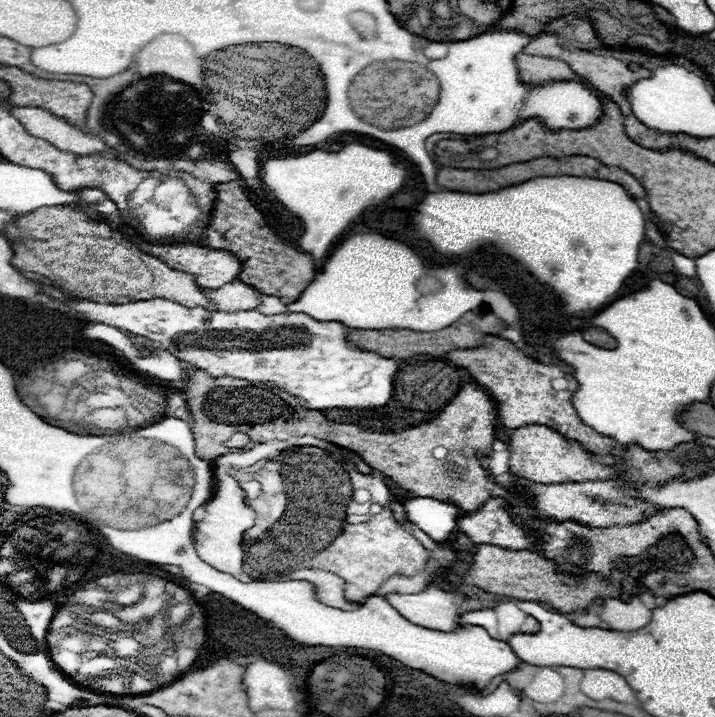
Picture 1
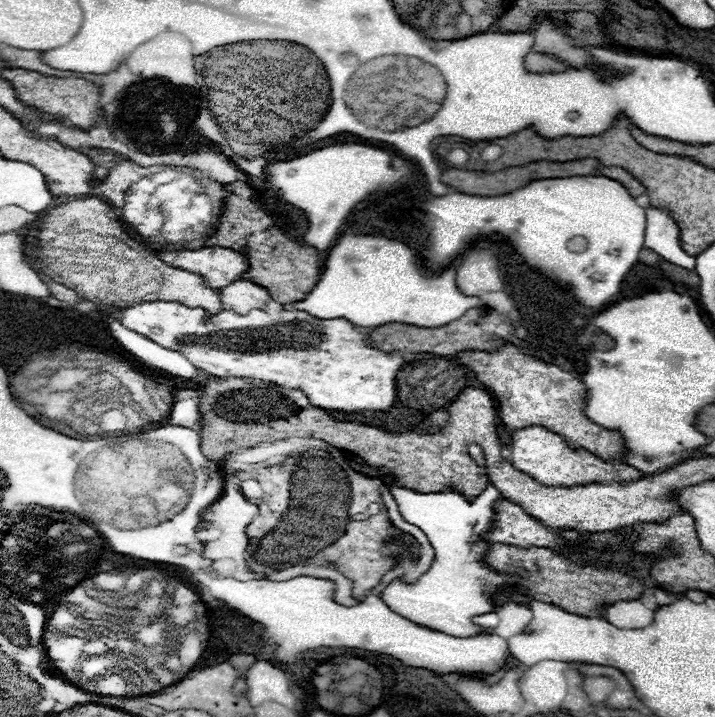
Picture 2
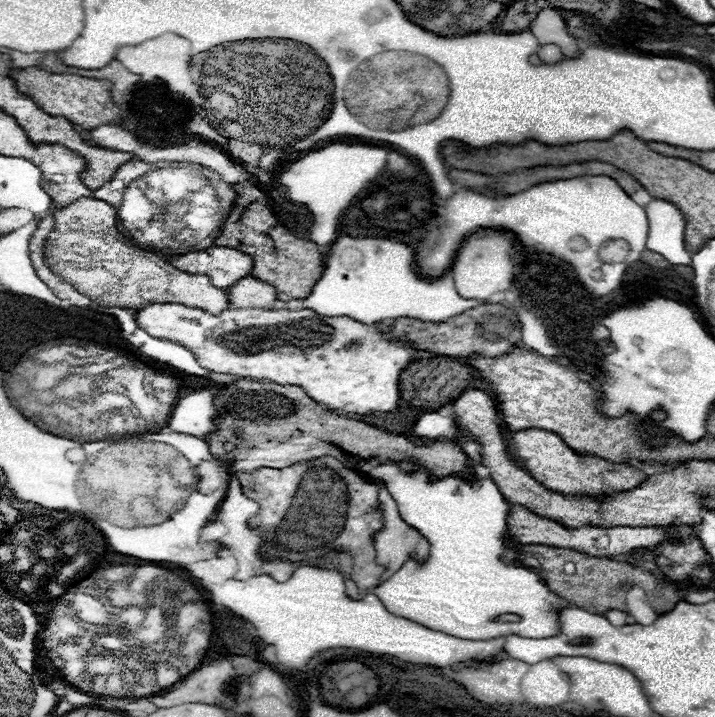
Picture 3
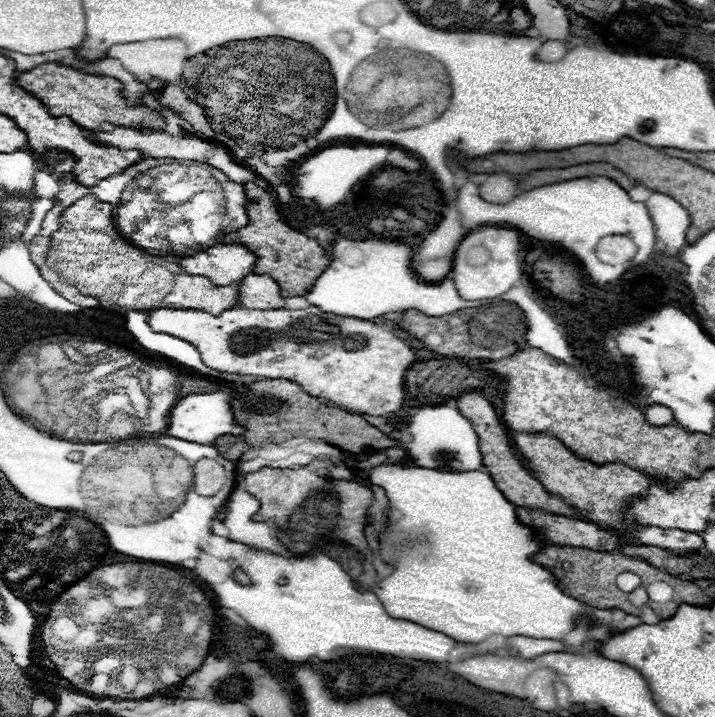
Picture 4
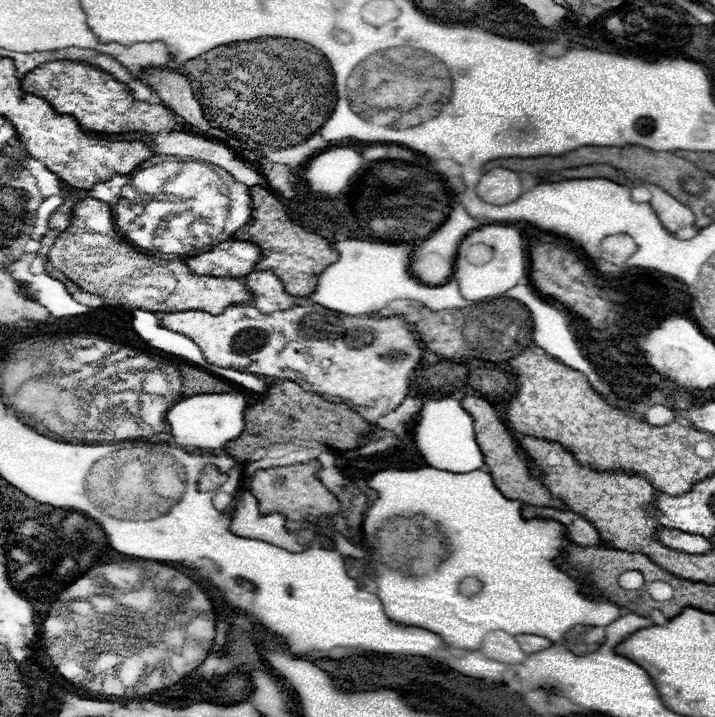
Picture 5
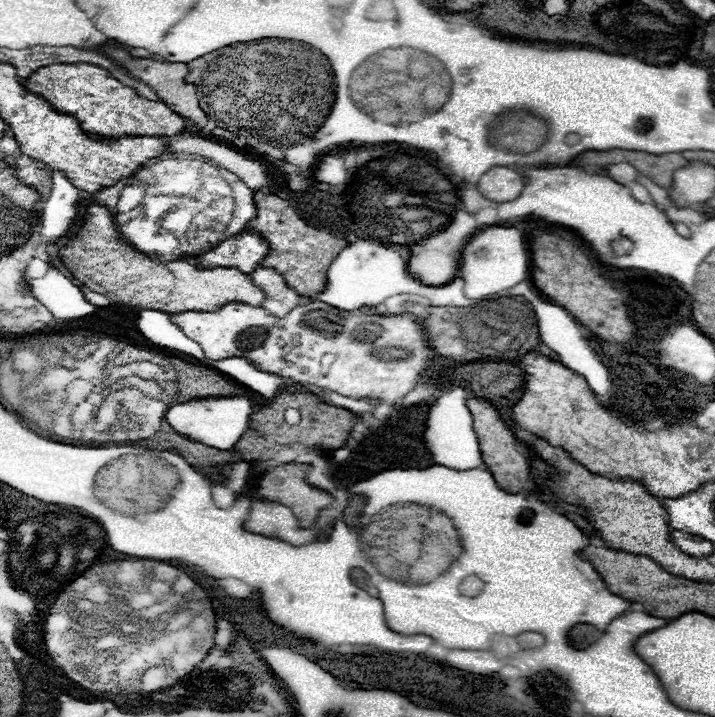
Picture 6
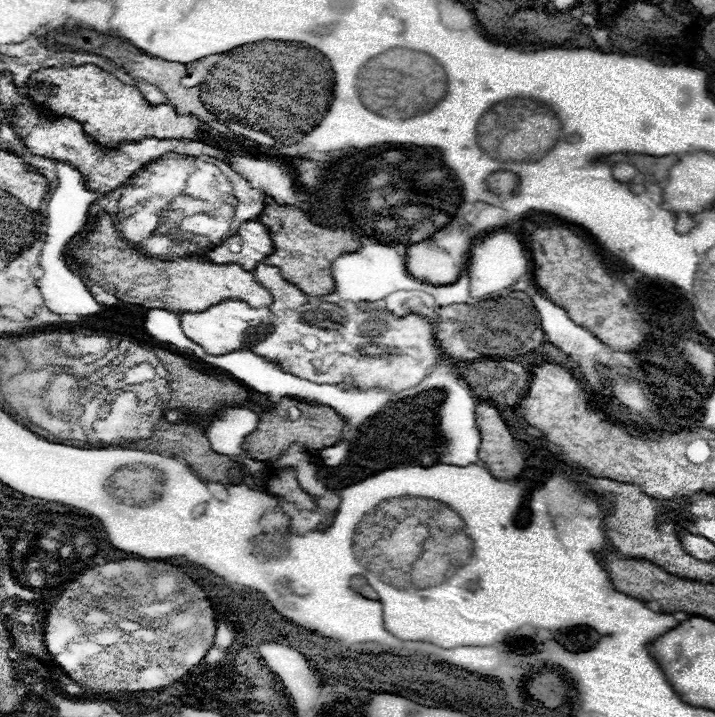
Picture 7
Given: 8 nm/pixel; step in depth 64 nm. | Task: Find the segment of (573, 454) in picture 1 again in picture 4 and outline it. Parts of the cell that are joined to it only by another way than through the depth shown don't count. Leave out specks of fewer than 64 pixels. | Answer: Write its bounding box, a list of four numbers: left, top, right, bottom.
[514,432,648,530]

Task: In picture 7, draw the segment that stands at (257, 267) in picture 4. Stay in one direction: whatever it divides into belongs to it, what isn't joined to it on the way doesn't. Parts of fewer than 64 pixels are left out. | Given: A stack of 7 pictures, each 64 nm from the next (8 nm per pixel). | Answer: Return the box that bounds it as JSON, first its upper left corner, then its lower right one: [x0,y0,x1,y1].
[258,196,362,296]

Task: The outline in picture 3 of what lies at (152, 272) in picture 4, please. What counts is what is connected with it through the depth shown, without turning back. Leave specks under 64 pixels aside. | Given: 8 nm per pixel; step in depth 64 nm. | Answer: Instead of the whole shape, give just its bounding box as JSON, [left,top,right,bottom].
[44,198,228,314]

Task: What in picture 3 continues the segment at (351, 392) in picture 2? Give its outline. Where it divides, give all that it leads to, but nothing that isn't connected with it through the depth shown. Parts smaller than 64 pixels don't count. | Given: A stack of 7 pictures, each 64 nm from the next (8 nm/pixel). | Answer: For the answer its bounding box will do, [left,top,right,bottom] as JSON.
[134,304,410,414]

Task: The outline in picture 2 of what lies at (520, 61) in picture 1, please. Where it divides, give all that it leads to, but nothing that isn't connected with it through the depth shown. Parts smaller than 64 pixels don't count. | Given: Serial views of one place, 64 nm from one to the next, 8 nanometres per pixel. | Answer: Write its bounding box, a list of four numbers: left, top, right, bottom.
[524,54,566,72]

